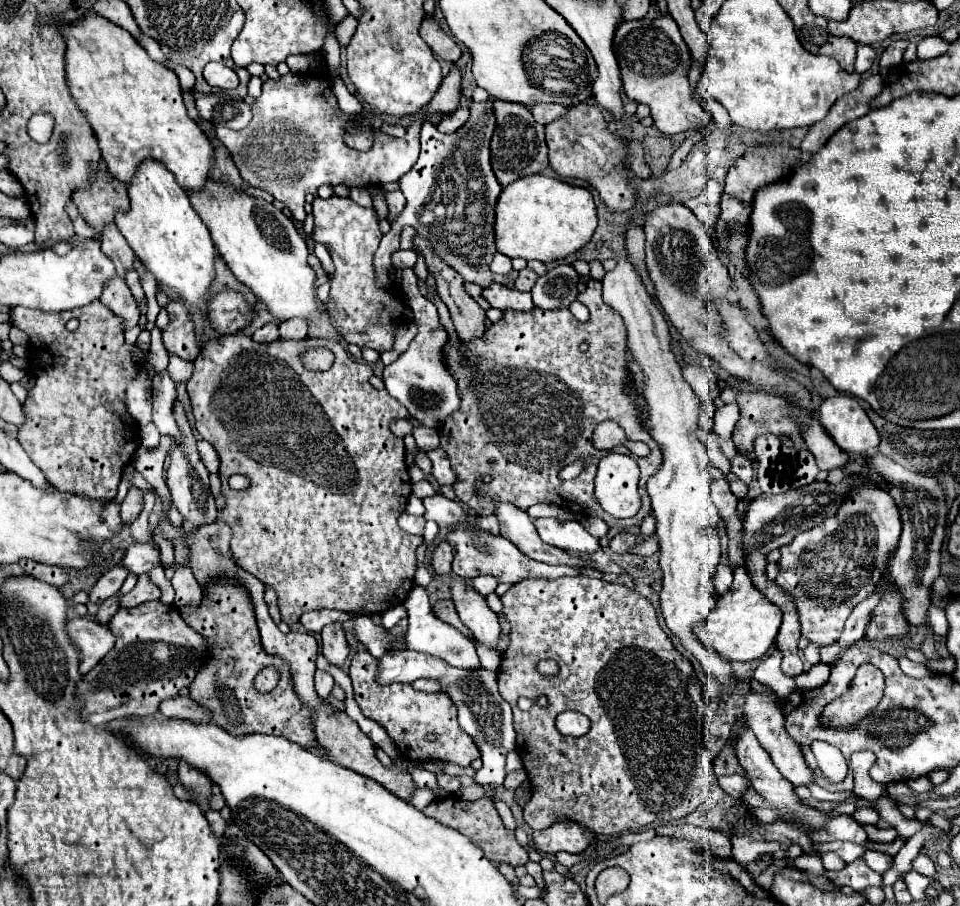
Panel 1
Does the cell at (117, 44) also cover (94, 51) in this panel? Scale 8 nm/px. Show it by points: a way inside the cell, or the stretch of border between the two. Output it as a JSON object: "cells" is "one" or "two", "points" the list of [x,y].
{"cells":"one","points":[[104,51]]}

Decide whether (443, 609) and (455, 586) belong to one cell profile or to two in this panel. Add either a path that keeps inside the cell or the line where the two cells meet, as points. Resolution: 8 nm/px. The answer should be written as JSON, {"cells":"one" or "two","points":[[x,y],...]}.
{"cells":"two","points":[[451,599],[453,600],[453,603],[455,603],[455,609],[457,609],[459,619],[461,619],[463,625],[467,626],[475,636],[474,641]]}

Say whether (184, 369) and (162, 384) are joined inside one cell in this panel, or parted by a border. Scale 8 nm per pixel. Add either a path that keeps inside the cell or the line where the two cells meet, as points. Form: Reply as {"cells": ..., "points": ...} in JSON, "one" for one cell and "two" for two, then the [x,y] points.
{"cells":"two","points":[[166,370],[169,374],[169,377],[171,377],[171,379],[175,382],[176,386]]}

